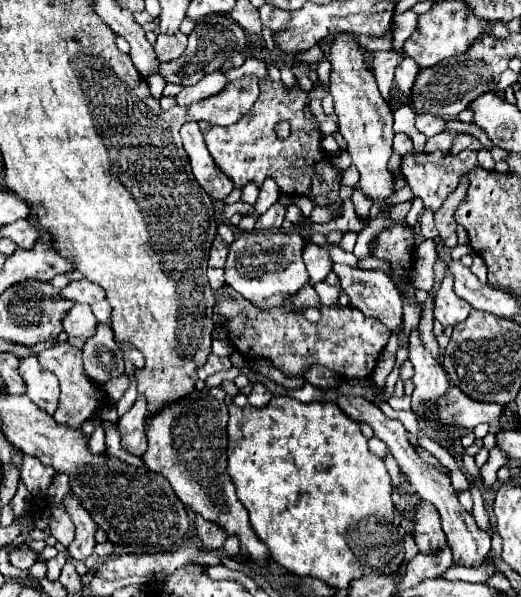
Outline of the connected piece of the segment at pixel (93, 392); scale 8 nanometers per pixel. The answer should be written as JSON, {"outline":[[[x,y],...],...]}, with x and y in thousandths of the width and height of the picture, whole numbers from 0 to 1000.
{"outline":[[[123,573],[123,576],[107,576],[107,580],[92,583],[92,586],[73,590],[69,600],[73,600],[73,606],[77,606],[88,620],[104,623],[107,633],[115,637],[115,677],[111,677],[111,683],[107,683],[107,690],[104,690],[104,704],[107,704],[111,710],[131,714],[131,717],[138,717],[138,720],[154,720],[154,714],[157,714],[165,704],[188,697],[192,687],[200,687],[200,683],[211,677],[207,660],[203,660],[188,643],[180,643],[180,640],[165,630],[161,616],[157,616],[157,596],[154,596],[154,586],[150,586],[150,583],[142,583],[142,580],[134,580],[131,573]]]}

